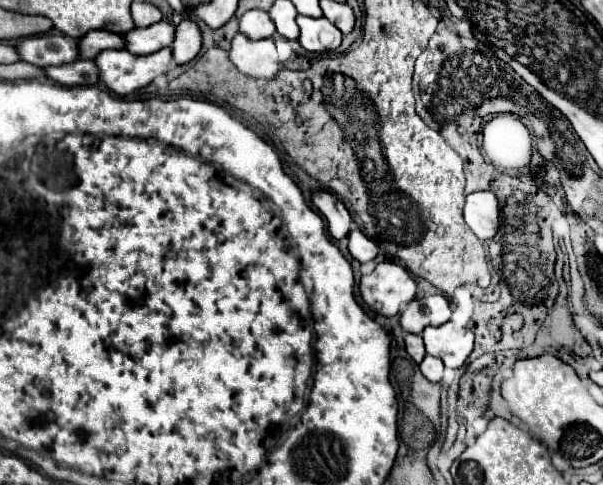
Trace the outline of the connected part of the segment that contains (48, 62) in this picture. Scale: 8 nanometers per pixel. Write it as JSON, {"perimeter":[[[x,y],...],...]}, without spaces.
{"perimeter":[[[48,34],[48,36],[30,36],[24,38],[18,46],[16,52],[20,54],[22,62],[34,64],[34,66],[58,66],[66,62],[74,62],[78,58],[78,48],[76,40],[60,34]]]}

